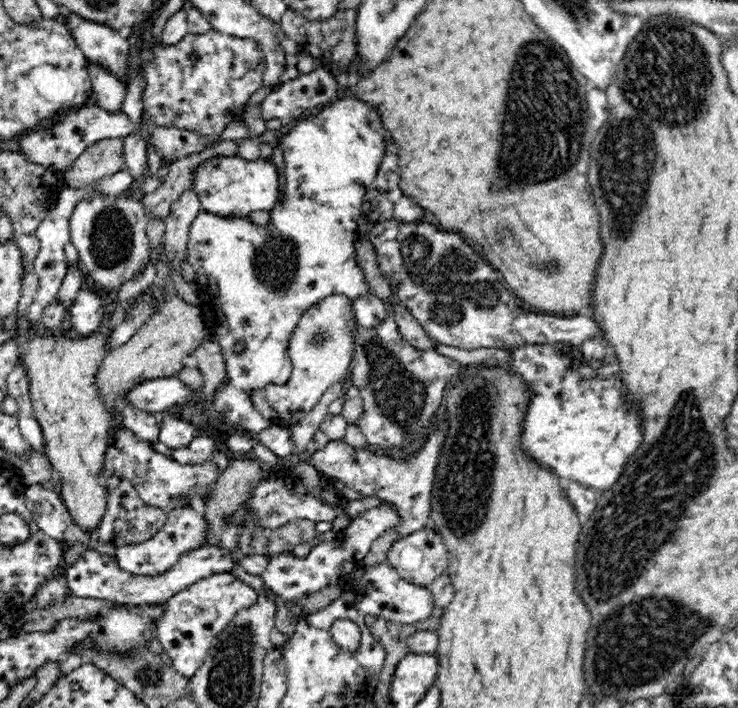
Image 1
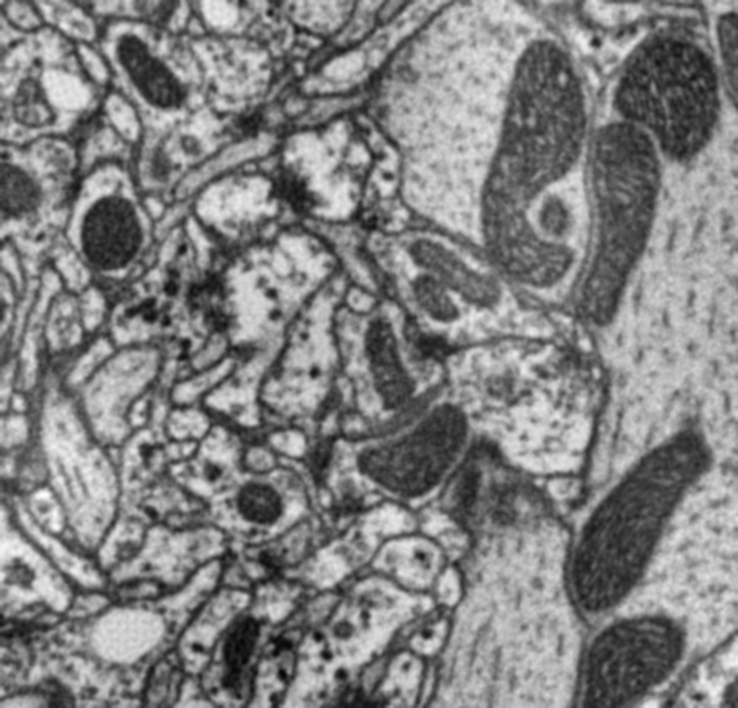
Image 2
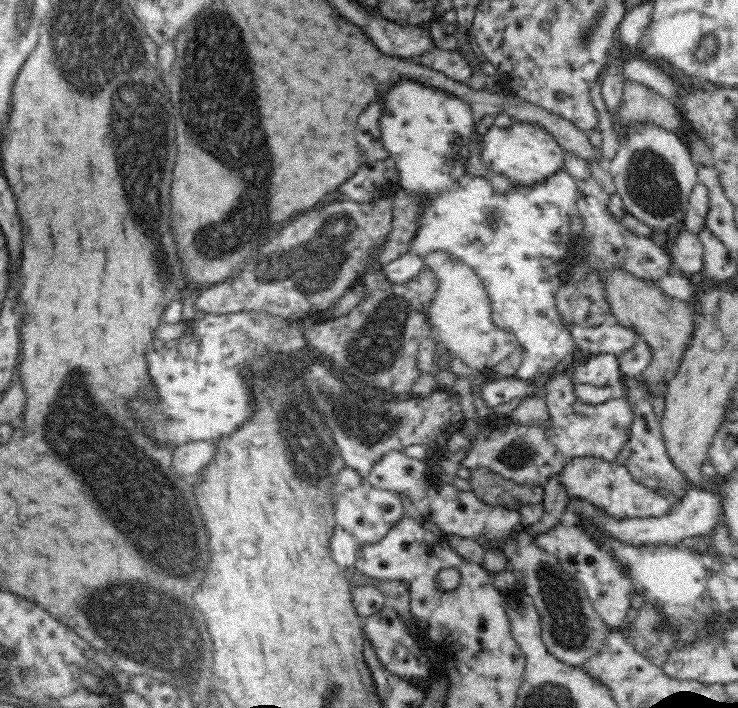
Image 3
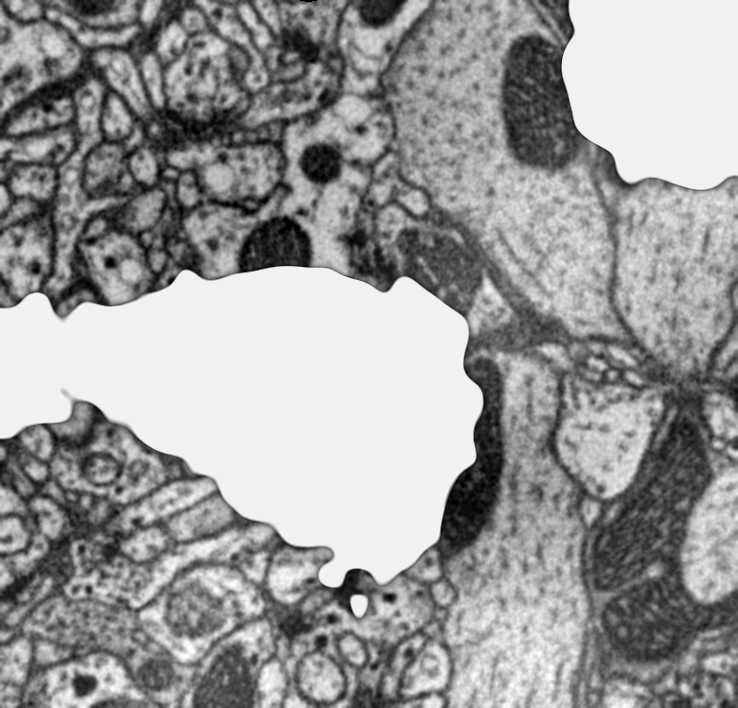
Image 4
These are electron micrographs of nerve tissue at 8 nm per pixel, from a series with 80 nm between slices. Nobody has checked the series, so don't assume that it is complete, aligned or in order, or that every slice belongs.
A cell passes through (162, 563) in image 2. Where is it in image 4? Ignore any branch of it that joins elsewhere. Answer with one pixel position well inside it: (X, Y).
(145, 545)

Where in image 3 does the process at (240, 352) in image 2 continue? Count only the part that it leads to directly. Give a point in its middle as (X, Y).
(610, 338)

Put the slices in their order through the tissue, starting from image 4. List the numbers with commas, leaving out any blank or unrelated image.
4, 1, 3, 2

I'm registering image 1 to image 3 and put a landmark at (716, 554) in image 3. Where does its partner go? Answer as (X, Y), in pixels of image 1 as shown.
(77, 613)

